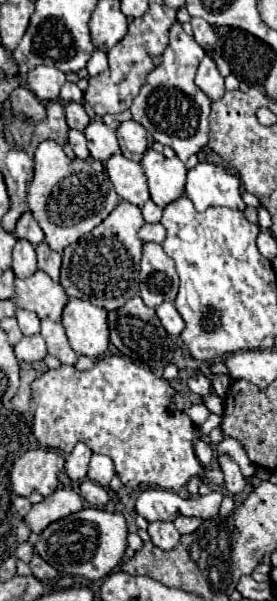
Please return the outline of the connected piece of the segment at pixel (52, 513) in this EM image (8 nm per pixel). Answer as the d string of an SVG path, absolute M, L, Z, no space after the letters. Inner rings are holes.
M61 488L61 490L55 490L51 496L47 496L43 502L35 504L23 520L29 524L33 532L41 534L51 522L69 514L75 514L81 508L83 508L83 498L71 488Z

